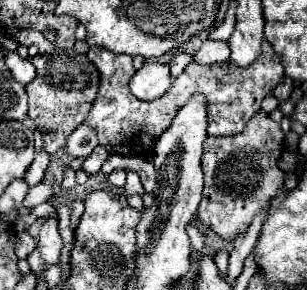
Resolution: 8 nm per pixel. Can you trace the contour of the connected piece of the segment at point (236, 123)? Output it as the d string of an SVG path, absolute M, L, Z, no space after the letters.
M264 39L258 61L254 61L250 67L242 69L242 67L236 67L232 61L224 61L220 65L188 63L184 73L172 81L172 87L164 97L160 97L158 101L146 103L136 99L130 93L128 85L136 71L130 55L110 53L108 49L102 49L102 47L90 47L88 57L100 71L100 89L84 123L94 127L100 145L104 145L108 153L120 153L126 157L152 155L152 149L158 137L162 135L162 131L170 125L172 117L196 93L202 93L208 99L210 135L228 137L228 135L242 133L244 125L252 119L252 115L260 111L262 99L284 79L282 61L278 53L274 53L272 45Z

